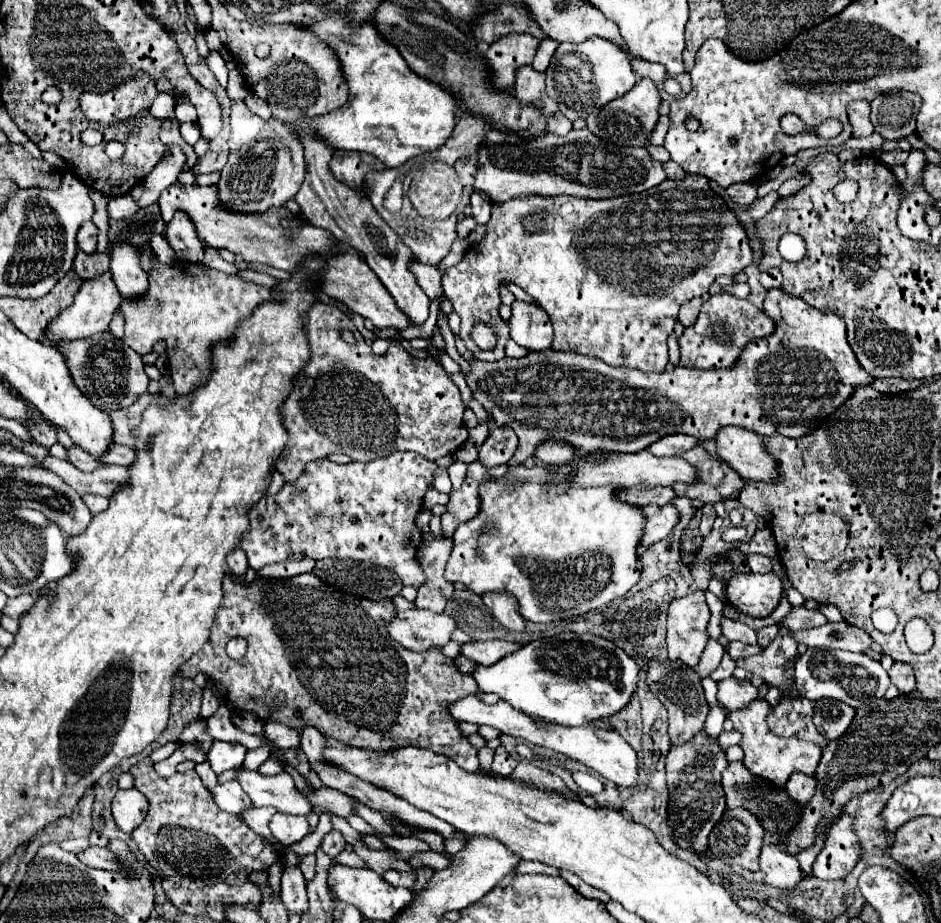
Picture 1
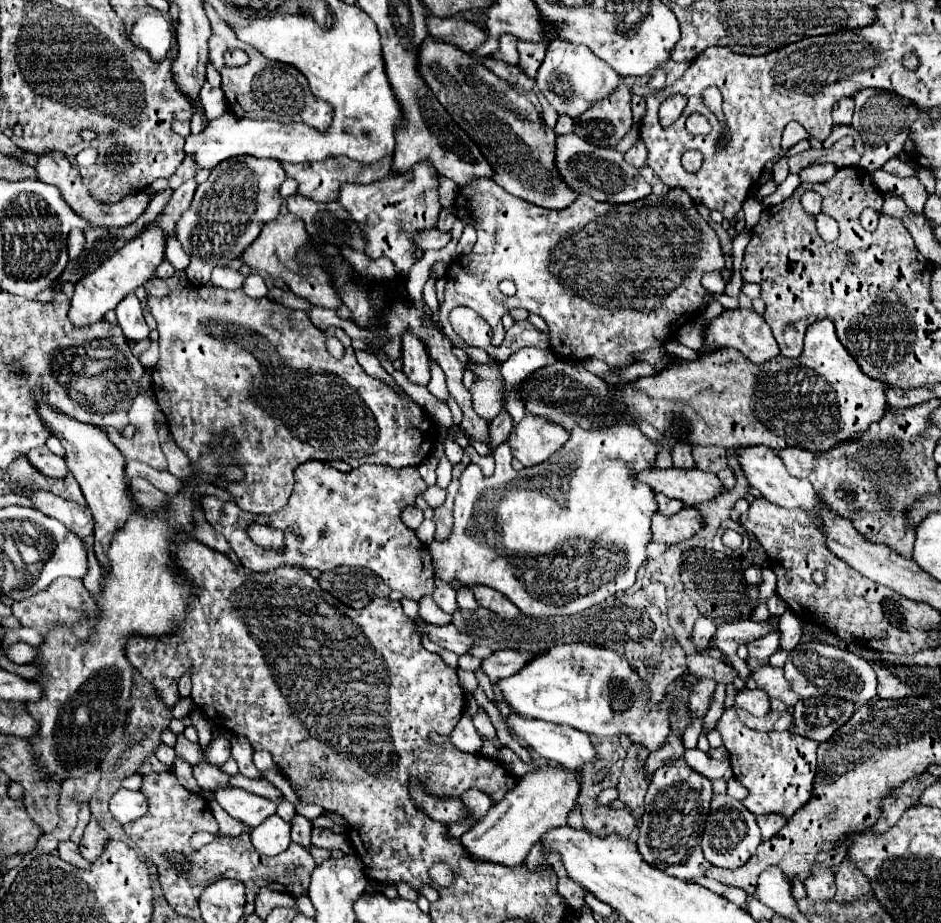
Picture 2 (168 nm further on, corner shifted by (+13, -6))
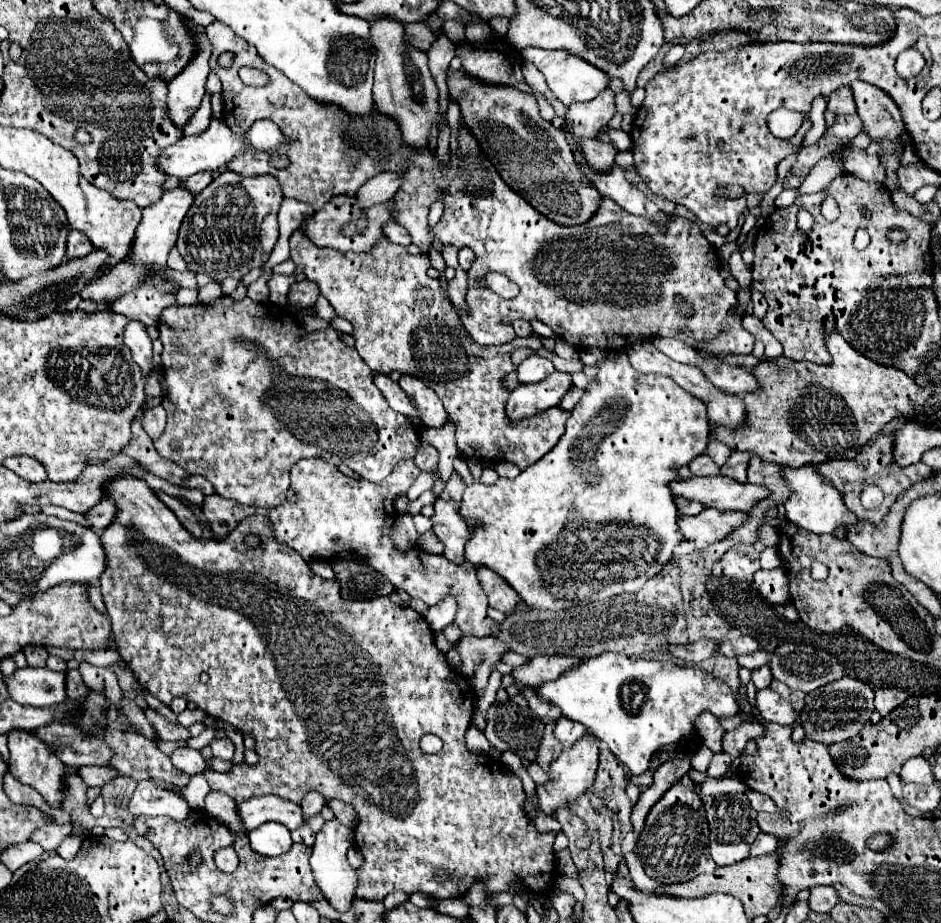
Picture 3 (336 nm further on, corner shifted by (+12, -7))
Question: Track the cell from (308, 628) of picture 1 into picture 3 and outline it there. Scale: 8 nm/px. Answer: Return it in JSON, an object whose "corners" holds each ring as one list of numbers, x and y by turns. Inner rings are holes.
{"corners":[[122,476,120,480,112,480,108,484,108,498,116,500,116,506,120,508,120,514,116,514,116,520,108,526,108,530,102,532,102,544,108,552,108,568,104,570,104,576,100,578,100,590,104,596,104,604,108,608,108,616,112,620,112,632,118,642,118,652,122,658,130,664,130,668,136,672,140,684,148,688,156,698,160,698,164,704,170,704,176,696,186,696,190,702,194,702,204,714,222,718,236,726,240,732,256,732,256,754,260,756,256,766,248,766,246,762,235,764,232,762,230,772,212,772,206,768,204,776,212,790,224,792,236,802,244,802,254,796,264,794,276,794,284,800,300,804,304,798,304,792,316,790,326,800,342,800,346,804,352,804,358,812,358,826,354,830,356,834,356,848,364,856,362,866,356,870,358,874,358,886,356,896,364,900,382,900,392,890,422,890,424,894,432,898,446,898,446,896,464,896,468,888,472,886,474,878,484,878,488,884,488,892,508,892,510,882,522,882,528,886,530,892,542,894,542,884,554,884,554,832,538,832,528,814,524,812,526,794,522,790,522,782,518,776,510,776,502,772,502,766,492,756,478,756,472,754,466,748,466,730,472,722,474,712,474,690,468,684,468,680,462,674,456,674,452,668,448,668,448,662,444,654,434,646,434,634,428,628,422,614,414,612,410,606,394,604,388,596,386,598,374,598,374,600,356,600,346,602,340,596,340,582,336,578,324,580,316,576,308,562,298,554,292,552,292,548,284,548,284,544,276,544,272,540,272,530,260,520,260,516,250,516,252,520,240,522,230,536,224,540,212,540,212,538,194,538,174,516,174,512,158,500,158,496,148,488,144,480,138,480,134,476],[134,528,136,532,130,532],[248,532,260,532,264,536,264,548,252,552,250,548,244,548,244,536],[232,576,232,580,228,580],[204,674,204,680,202,680],[424,734,436,734,442,738,442,750,436,754,426,754,420,750,420,738],[432,878,446,878,446,882,436,882]]}

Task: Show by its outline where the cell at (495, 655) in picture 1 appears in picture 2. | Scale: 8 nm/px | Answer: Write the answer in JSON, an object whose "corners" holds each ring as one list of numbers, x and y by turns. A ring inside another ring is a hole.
{"corners":[[501,649,501,651,495,651,491,657,483,659,481,669,489,675,489,679,503,679,507,675,515,675,515,671,519,671,519,667,523,667,523,663,527,663,531,655,533,653,529,651]]}

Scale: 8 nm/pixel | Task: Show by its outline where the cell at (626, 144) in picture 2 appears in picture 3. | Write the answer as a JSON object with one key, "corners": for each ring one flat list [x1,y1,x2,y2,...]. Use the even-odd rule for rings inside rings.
{"corners":[[576,138,580,144,580,150,582,150,582,158,584,162,592,168,592,172,596,170,610,170,614,168,614,156,616,156,616,148,612,144,606,144,606,142,600,142,600,140,584,140,584,138]]}

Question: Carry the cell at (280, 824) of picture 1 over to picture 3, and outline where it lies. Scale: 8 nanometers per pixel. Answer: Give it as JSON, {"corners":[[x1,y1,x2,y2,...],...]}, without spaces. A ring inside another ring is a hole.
{"corners":[[262,824,260,828,252,830,248,838,252,850,262,856,280,856,292,846,290,830,282,824]]}

